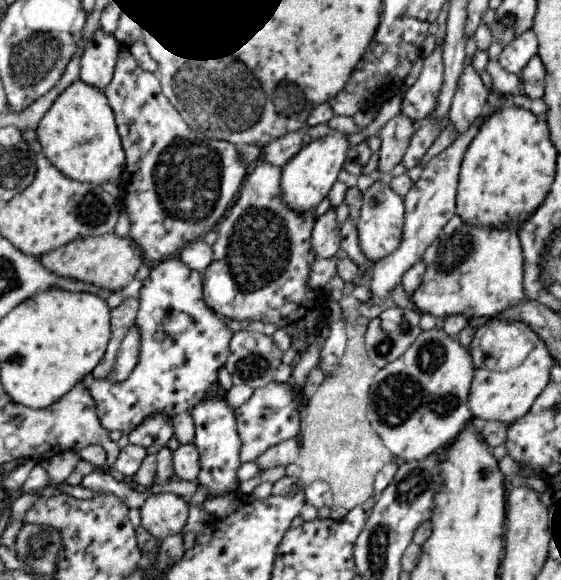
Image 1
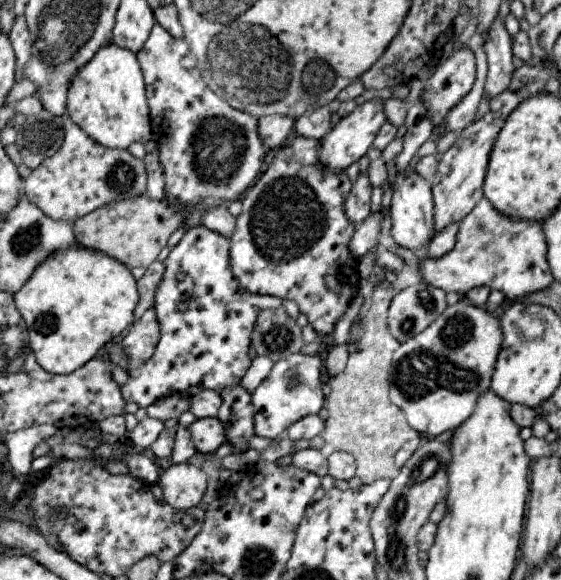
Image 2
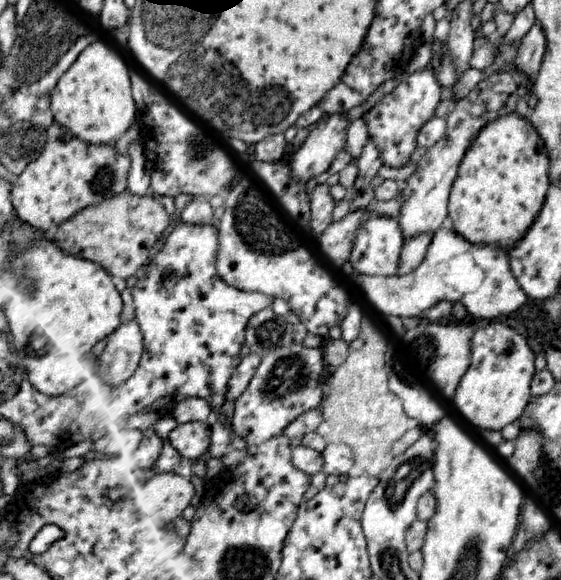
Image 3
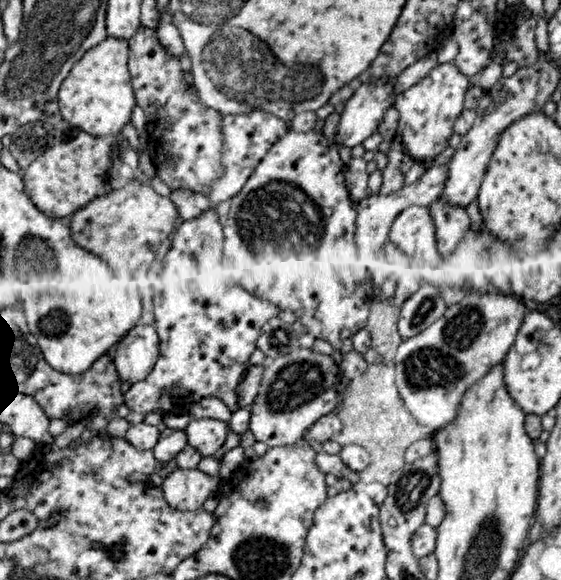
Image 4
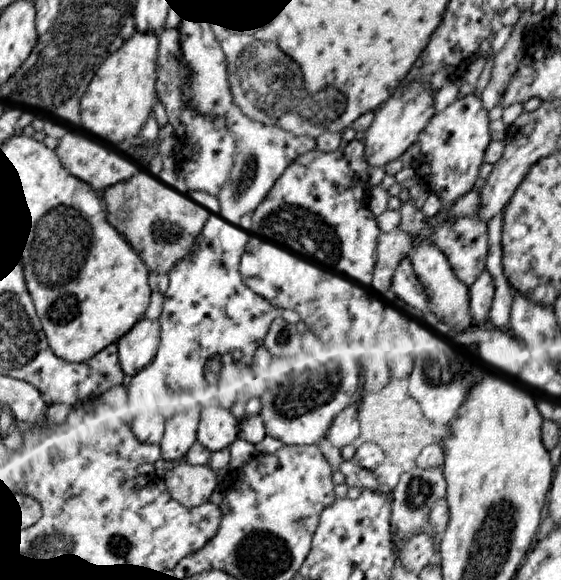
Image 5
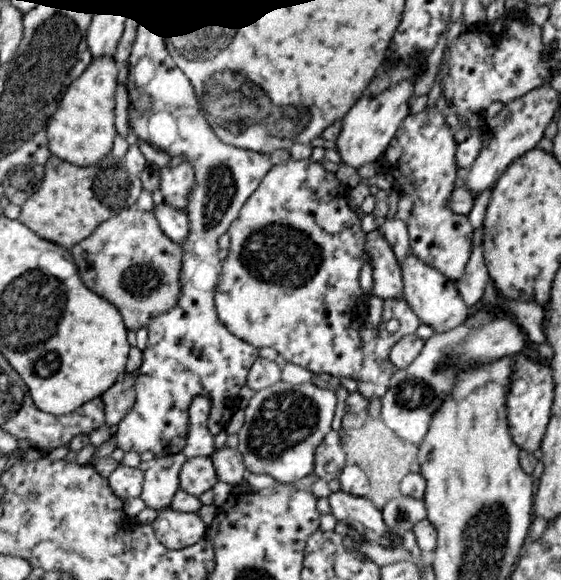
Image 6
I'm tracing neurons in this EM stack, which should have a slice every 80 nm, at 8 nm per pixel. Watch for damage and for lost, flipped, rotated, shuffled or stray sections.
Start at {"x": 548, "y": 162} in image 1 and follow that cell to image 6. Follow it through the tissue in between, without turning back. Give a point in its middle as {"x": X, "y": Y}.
{"x": 524, "y": 230}

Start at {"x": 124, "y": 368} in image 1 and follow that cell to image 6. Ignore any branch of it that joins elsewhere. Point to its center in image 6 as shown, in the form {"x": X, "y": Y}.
{"x": 119, "y": 401}

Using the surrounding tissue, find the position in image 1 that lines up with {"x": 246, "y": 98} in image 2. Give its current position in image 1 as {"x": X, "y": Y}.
{"x": 215, "y": 126}

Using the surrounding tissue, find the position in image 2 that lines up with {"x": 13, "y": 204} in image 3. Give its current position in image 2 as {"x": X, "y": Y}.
{"x": 31, "y": 195}

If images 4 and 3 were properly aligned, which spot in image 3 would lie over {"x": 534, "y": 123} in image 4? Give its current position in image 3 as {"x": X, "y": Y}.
{"x": 507, "y": 134}

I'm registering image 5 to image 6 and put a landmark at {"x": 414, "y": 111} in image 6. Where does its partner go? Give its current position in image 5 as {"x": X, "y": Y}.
{"x": 447, "y": 109}

